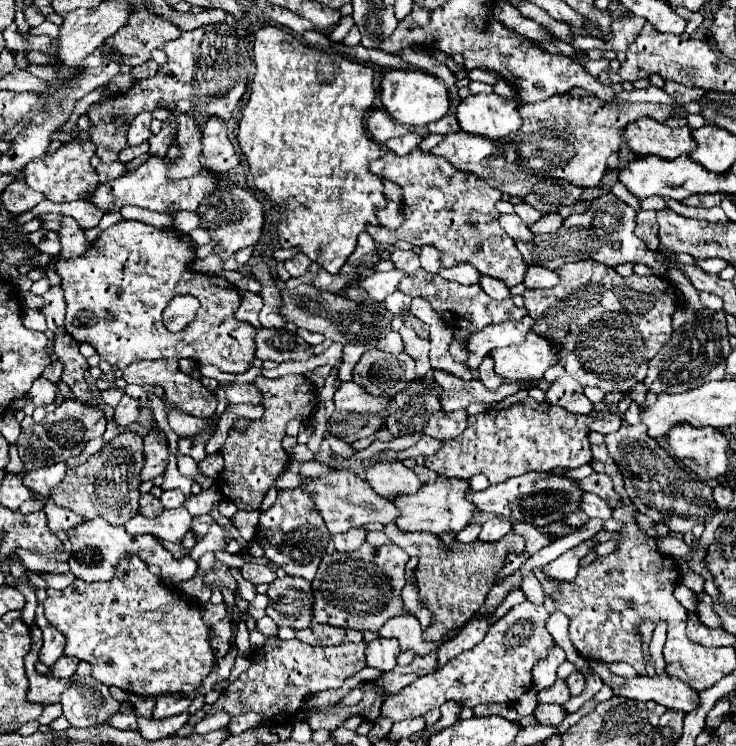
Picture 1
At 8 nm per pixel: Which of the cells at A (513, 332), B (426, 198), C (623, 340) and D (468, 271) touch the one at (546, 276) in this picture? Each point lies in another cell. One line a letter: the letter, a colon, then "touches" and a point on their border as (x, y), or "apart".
A: apart
B: touches (525, 274)
C: touches (549, 287)
D: apart

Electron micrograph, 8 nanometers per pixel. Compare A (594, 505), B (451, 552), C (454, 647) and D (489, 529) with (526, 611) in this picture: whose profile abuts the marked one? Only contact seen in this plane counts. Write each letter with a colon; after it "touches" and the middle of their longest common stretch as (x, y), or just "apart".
A: apart
B: apart
C: touches (467, 649)
D: apart

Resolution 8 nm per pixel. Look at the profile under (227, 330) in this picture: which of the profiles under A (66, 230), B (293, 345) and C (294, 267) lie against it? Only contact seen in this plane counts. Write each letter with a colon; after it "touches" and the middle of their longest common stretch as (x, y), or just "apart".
A: touches (76, 256)
B: touches (255, 343)
C: apart

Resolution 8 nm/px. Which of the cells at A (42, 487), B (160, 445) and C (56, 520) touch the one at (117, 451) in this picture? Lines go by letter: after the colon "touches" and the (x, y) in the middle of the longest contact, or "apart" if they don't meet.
A: touches (58, 483)
B: touches (144, 459)
C: touches (67, 508)

